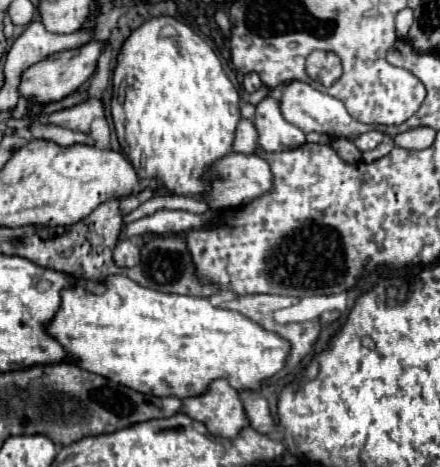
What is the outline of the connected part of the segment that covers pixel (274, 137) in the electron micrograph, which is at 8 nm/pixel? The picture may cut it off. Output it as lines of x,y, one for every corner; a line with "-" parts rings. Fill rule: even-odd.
273,89
255,109
253,123
259,133
257,143
265,151
287,151
305,143
305,133
283,119
279,111
279,97
281,89

